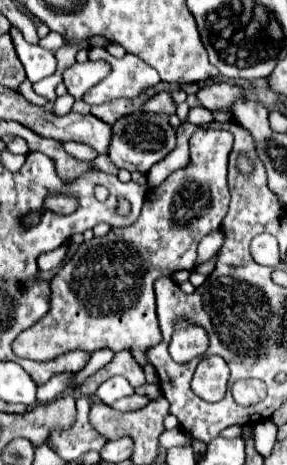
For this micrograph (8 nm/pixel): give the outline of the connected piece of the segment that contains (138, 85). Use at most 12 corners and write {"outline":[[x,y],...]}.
{"outline":[[91,48],[89,60],[107,60],[113,72],[87,104],[135,98],[161,82],[155,68],[131,54],[113,58]]}

